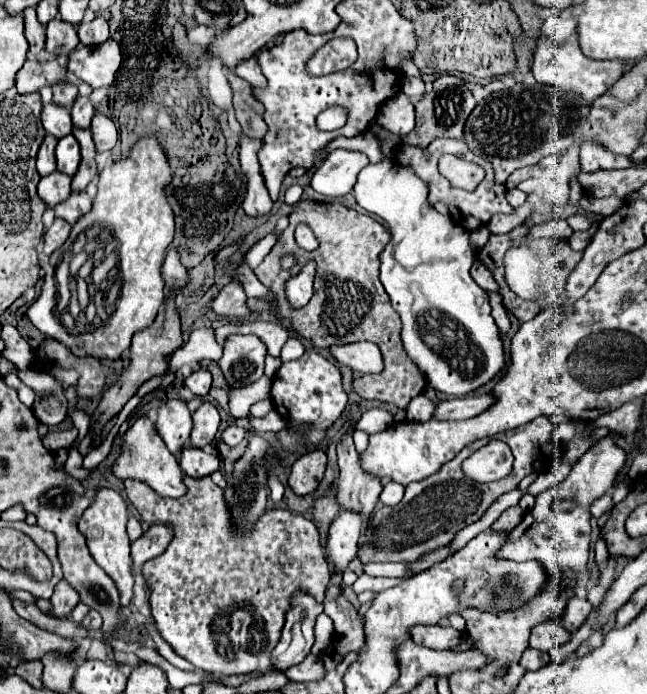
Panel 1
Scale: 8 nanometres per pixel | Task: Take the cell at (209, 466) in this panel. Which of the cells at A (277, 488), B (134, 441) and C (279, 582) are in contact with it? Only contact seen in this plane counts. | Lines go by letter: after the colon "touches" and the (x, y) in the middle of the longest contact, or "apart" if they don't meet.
A: apart
B: touches (181, 467)
C: touches (196, 478)

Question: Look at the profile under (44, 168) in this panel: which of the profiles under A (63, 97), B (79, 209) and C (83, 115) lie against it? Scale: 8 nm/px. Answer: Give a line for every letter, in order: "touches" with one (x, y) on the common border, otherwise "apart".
A: apart
B: apart
C: apart

